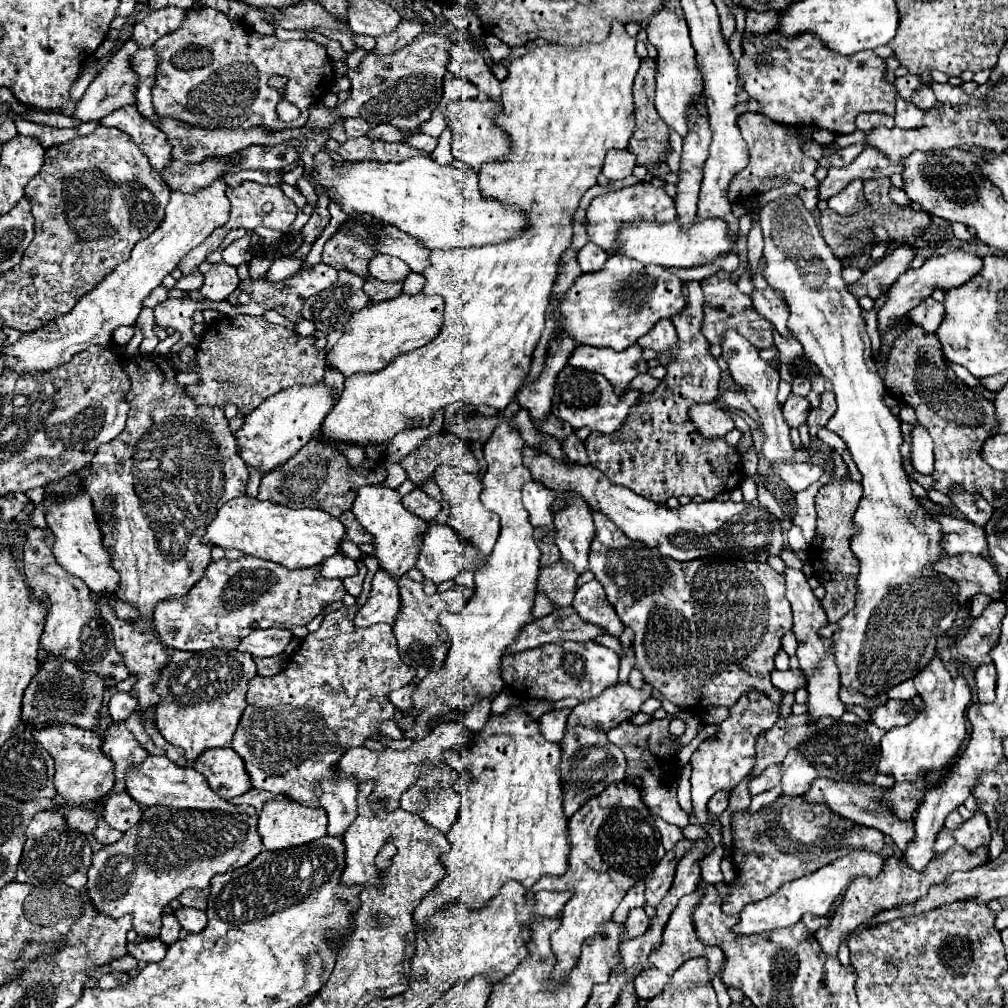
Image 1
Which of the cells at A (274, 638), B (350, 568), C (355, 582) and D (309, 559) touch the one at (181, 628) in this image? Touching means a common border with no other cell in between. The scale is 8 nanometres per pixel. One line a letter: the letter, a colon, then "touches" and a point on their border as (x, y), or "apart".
A: touches (254, 630)
B: touches (327, 577)
C: touches (344, 586)
D: touches (279, 563)

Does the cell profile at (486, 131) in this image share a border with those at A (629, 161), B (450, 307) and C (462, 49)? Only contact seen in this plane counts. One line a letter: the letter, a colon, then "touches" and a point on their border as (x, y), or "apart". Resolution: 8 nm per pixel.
A: apart
B: touches (509, 140)
C: touches (494, 101)

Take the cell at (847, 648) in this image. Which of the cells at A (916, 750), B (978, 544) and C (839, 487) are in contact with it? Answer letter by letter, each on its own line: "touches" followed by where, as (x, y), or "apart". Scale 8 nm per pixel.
A: touches (924, 666)
B: touches (940, 531)
C: touches (854, 524)

